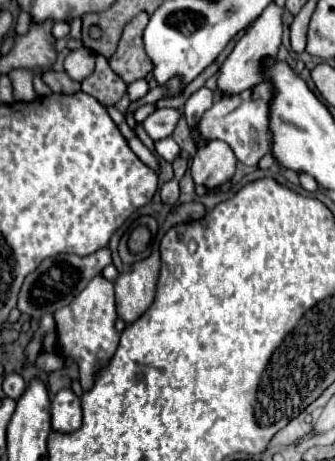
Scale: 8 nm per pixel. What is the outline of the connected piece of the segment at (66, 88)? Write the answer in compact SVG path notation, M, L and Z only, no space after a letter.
M48 70L44 74L44 82L52 88L52 92L56 94L76 94L80 92L80 82L72 80L66 72L54 72L54 70Z

